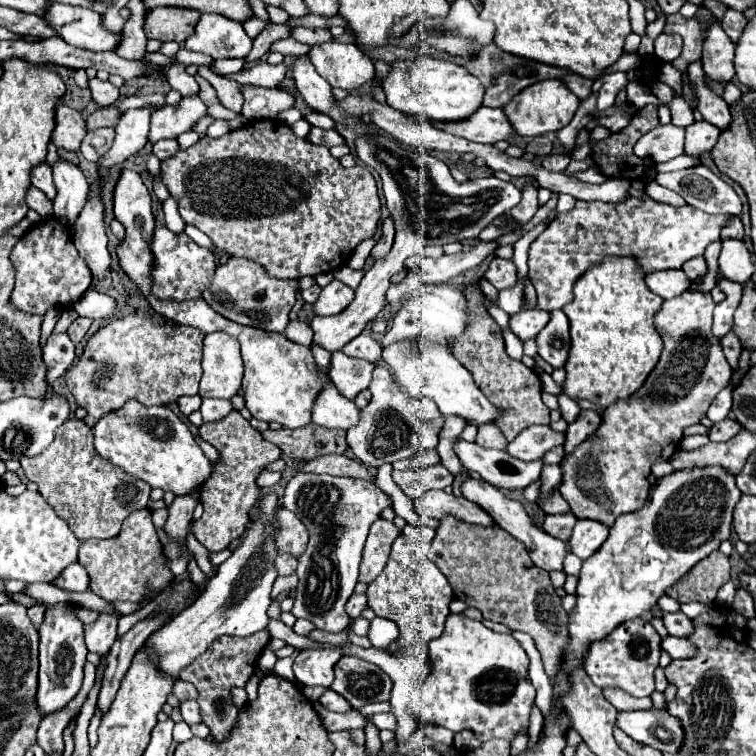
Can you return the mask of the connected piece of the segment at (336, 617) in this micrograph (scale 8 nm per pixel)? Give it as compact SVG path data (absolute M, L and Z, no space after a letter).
M296 474L284 492L284 508L292 510L308 528L310 542L304 556L298 560L298 596L292 614L308 618L318 630L332 634L342 632L350 618L344 604L358 582L358 566L368 530L380 512L390 504L388 494L366 480L338 478L328 474Z

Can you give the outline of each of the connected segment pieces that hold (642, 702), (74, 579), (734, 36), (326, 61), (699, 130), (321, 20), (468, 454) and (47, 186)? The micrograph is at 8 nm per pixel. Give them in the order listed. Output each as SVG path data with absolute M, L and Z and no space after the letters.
M608 688L604 690L604 698L608 702L612 702L612 706L616 710L624 710L624 712L632 712L632 710L650 710L652 708L652 698L646 696L646 698L634 698L630 694L624 694L622 690L616 690L616 688Z
M74 562L74 564L66 566L66 570L62 570L62 574L58 578L54 578L52 584L56 584L62 590L84 592L88 588L88 574L78 562Z
M728 10L722 18L722 26L724 26L724 32L728 34L728 38L736 44L738 38L742 36L742 30L746 26L746 18L742 12L736 12L736 10Z
M326 42L312 46L308 52L312 66L318 74L326 78L332 88L342 88L348 92L358 90L362 84L374 78L372 60L362 54L356 44L350 42Z
M706 120L694 122L686 128L686 148L684 148L684 152L700 156L702 152L712 150L718 136L720 136L720 130L710 126L710 122L706 122Z
M306 14L302 18L292 18L292 26L308 26L308 28L330 28L330 26L346 26L346 22L340 16L334 18L324 18L324 16L314 16Z
M462 438L456 444L456 454L464 468L478 472L492 486L506 490L526 490L540 478L542 470L542 460L522 462L518 458L510 458L506 452L482 448L474 442L464 442Z
M40 162L38 166L32 166L30 178L32 178L32 186L36 186L36 188L42 190L50 200L54 200L56 188L54 188L54 180L52 180L52 168L50 168L46 162Z

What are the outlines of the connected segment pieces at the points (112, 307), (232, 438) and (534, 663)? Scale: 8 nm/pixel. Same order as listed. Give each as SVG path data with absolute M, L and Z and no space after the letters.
M88 290L82 296L82 302L74 304L74 310L80 316L86 316L86 318L92 318L92 320L106 320L114 312L118 312L118 302L110 294Z
M232 410L226 418L222 418L222 422L202 422L200 436L218 450L220 458L214 462L214 474L210 474L206 486L202 488L204 514L194 522L192 530L210 552L220 552L246 528L248 512L264 494L256 480L262 472L266 472L268 464L280 460L282 452L278 446L266 442L238 410Z
M512 630L512 636L522 644L522 648L528 652L528 658L530 658L530 680L536 688L536 706L542 710L542 714L548 718L548 716L554 716L558 718L558 710L554 706L554 700L552 700L552 684L542 668L542 660L540 660L540 654L534 646L534 640L530 636L526 636L524 632L520 630Z

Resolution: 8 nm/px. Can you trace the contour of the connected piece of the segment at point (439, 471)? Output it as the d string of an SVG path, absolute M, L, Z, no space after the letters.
M442 464L418 470L394 470L392 478L408 498L418 498L430 488L446 488L454 482Z

